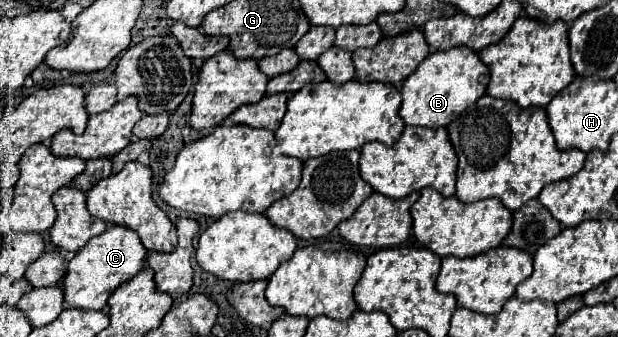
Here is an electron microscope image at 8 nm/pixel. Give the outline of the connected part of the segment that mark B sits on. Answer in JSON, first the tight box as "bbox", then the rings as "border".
{"bbox":[399,45,489,129],"border":[[[459,45],[449,51],[435,51],[415,69],[411,77],[403,81],[403,103],[399,115],[407,125],[423,125],[431,129],[447,127],[451,121],[455,121],[455,117],[485,95],[487,79],[489,69],[473,49]]]}

